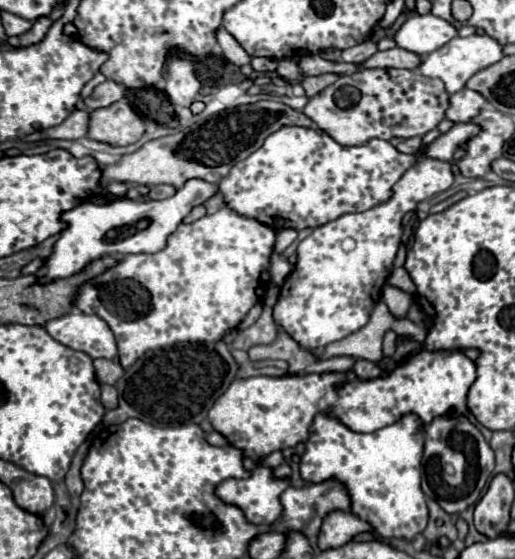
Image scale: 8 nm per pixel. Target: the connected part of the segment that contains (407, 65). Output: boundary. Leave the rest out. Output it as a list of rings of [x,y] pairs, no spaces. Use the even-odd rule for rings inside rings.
[[[394,47],[388,51],[376,51],[370,59],[366,59],[362,63],[362,67],[404,67],[404,69],[416,69],[420,67],[422,59],[412,53],[406,51],[402,47]]]

